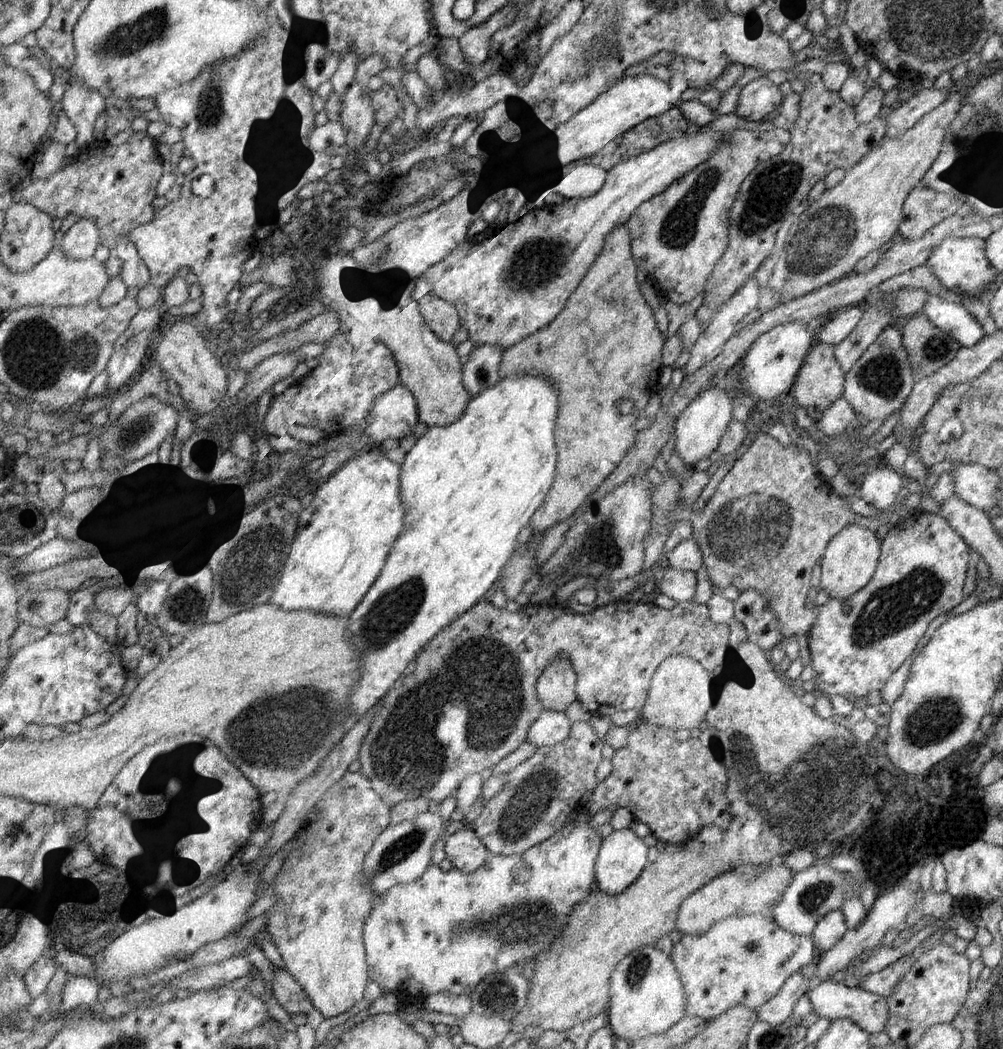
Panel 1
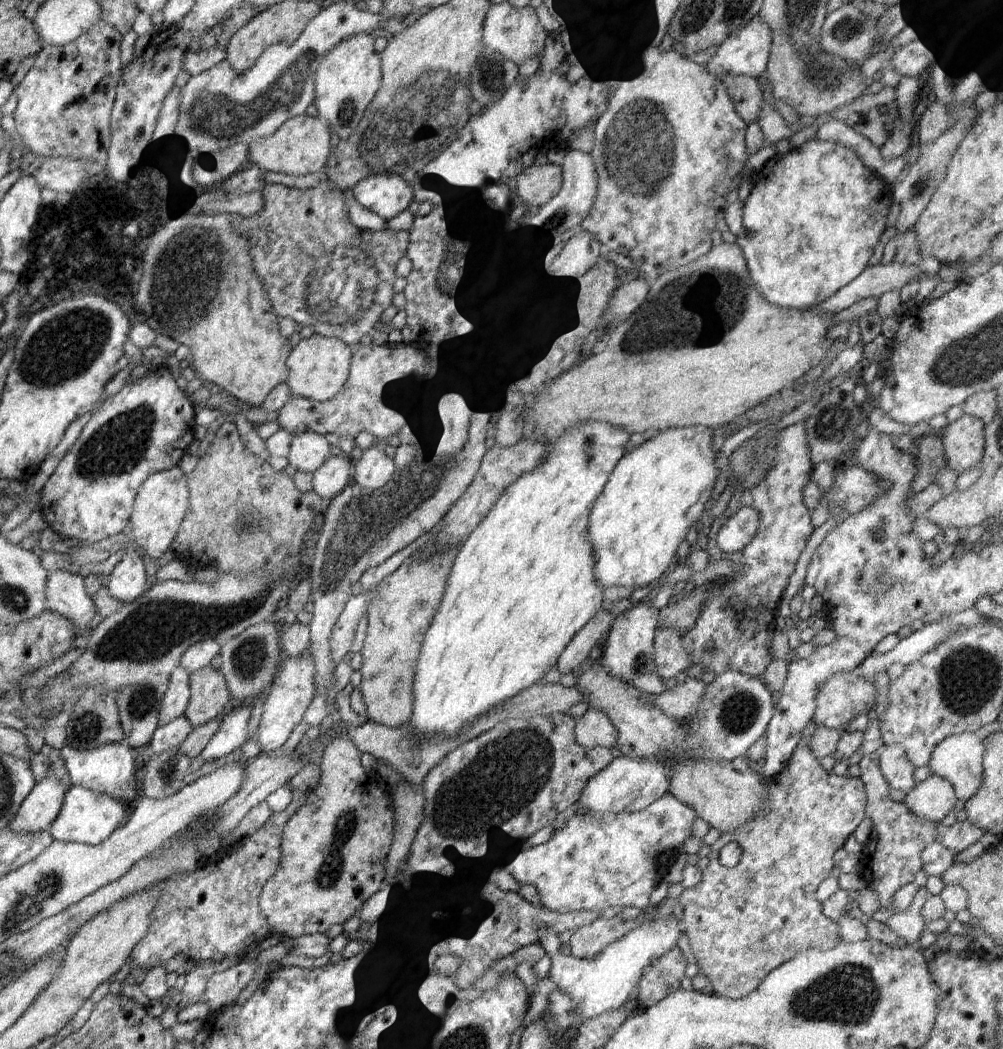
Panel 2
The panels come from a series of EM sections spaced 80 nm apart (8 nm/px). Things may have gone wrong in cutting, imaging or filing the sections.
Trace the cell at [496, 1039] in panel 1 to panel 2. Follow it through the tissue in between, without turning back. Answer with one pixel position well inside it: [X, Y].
[515, 32]

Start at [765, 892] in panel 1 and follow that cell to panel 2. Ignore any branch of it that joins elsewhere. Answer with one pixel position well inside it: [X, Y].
[302, 145]

